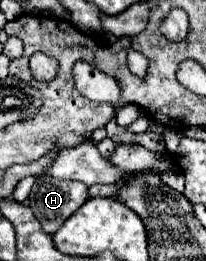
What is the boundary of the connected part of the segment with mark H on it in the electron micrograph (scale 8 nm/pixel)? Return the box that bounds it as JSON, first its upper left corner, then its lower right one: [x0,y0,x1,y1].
[29,174,89,234]

